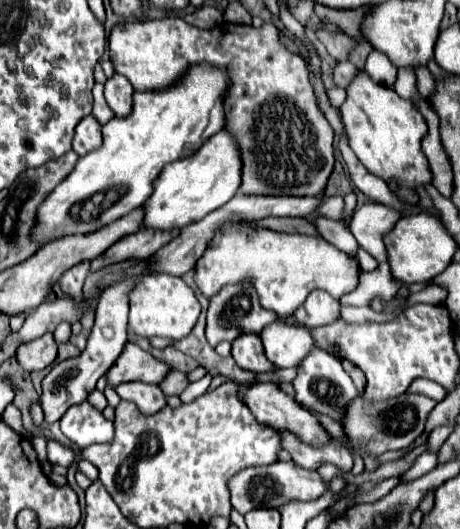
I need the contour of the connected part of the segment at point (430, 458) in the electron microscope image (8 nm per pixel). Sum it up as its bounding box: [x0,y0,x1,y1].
[402,452,438,482]

